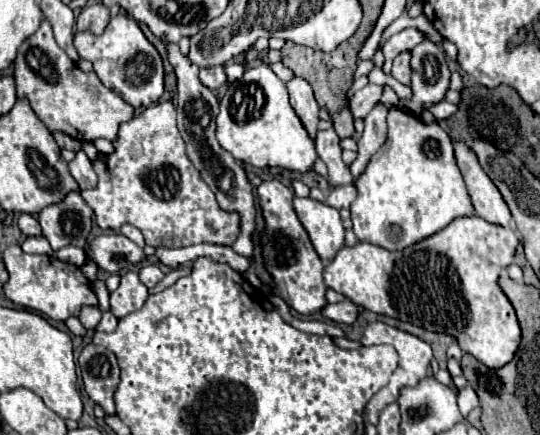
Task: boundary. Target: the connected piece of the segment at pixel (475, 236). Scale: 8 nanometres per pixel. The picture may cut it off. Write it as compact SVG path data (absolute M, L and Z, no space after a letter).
M478 215L458 217L442 231L410 245L404 251L388 251L372 243L342 247L340 253L324 267L324 281L330 289L342 293L346 299L368 311L422 325L428 331L452 335L464 353L474 355L490 369L498 369L514 357L520 345L520 327L514 307L498 287L500 271L514 261L516 247L518 237L512 229L492 225Z

